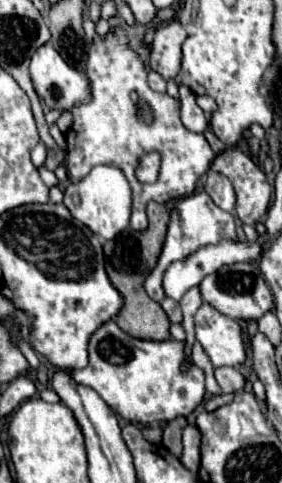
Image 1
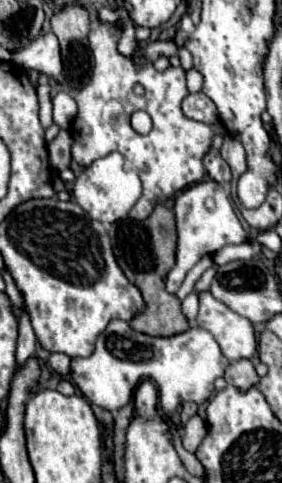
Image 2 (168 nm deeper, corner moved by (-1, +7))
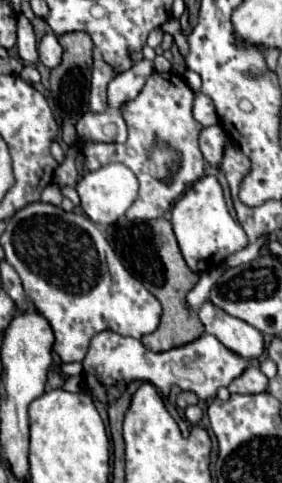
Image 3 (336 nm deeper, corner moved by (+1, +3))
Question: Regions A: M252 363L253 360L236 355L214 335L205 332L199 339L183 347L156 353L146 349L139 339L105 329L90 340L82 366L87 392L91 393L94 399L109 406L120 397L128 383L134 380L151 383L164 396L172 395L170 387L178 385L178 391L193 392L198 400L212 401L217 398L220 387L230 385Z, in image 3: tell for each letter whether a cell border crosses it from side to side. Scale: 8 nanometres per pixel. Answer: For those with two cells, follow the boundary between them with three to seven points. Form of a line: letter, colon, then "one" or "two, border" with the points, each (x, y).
A: one

